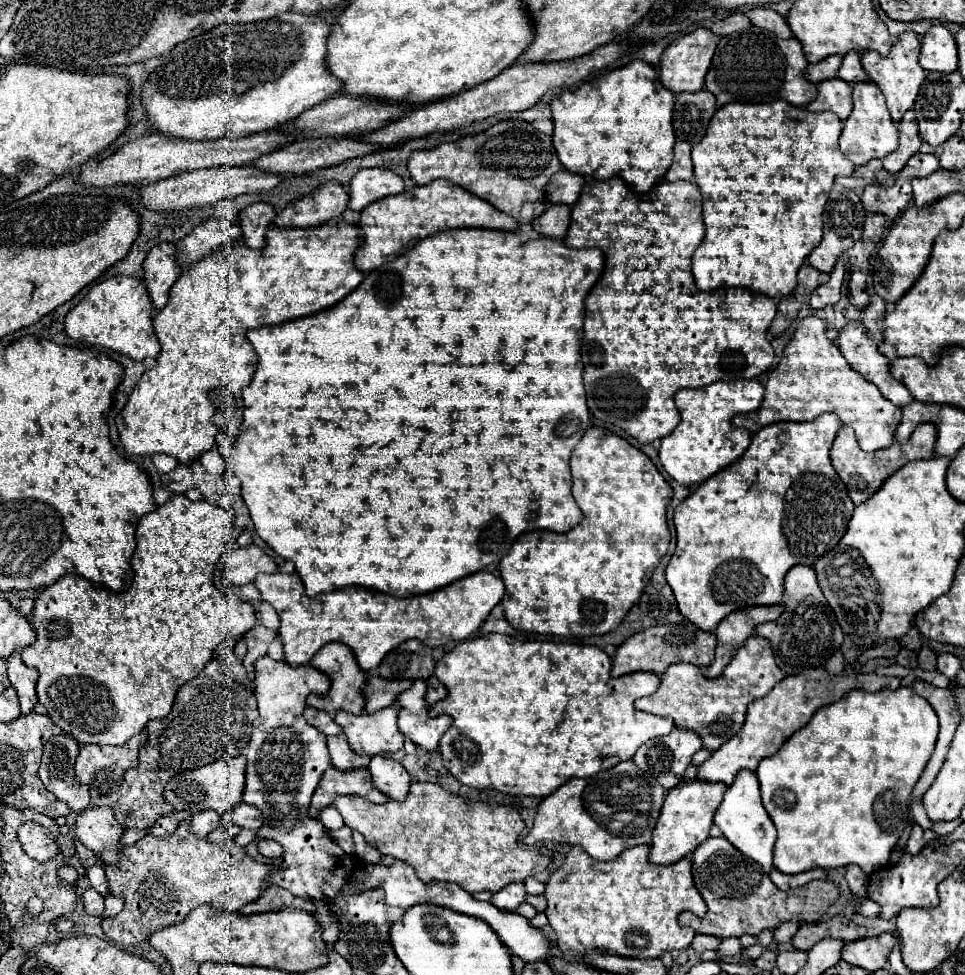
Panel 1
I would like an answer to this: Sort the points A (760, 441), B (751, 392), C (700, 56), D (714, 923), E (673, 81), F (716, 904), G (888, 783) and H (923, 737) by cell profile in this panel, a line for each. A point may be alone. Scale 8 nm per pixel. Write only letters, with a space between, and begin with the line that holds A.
A
B
C E
D F
G H

